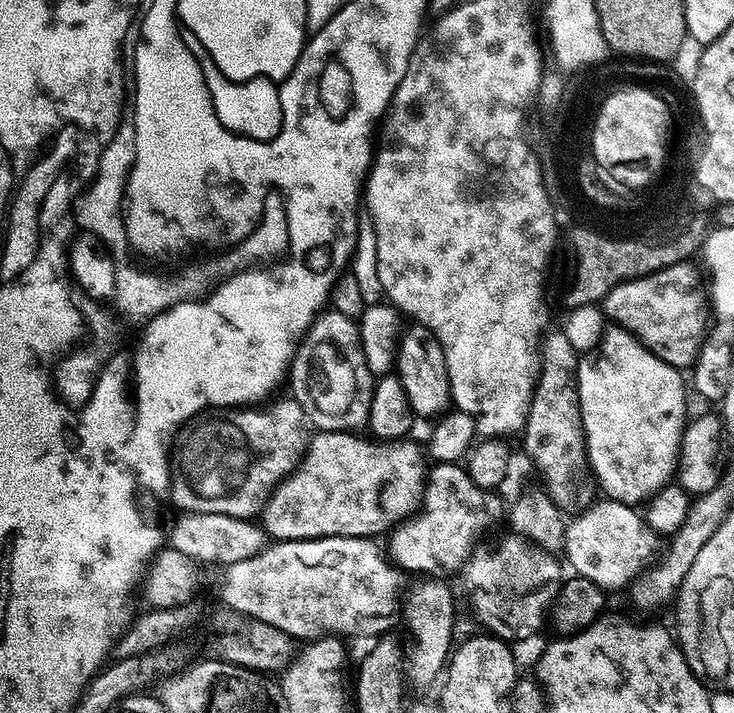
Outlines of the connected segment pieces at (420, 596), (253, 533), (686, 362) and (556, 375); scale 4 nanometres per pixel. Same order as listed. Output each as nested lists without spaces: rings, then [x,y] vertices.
[[[428,578],[425,584],[407,593],[402,604],[402,616],[412,631],[412,652],[406,656],[406,672],[421,682],[427,682],[441,675],[450,658],[450,651],[454,646],[452,640],[452,626],[456,622],[456,604],[452,601],[452,592],[443,584],[443,579]]]
[[[184,512],[170,528],[170,547],[178,550],[178,554],[186,554],[194,558],[197,564],[221,564],[227,566],[234,562],[242,562],[246,558],[254,558],[262,549],[267,548],[270,537],[255,519],[243,520],[230,514],[202,514],[201,512]]]
[[[685,262],[683,264],[675,264],[674,266],[666,266],[665,268],[660,268],[656,272],[651,272],[646,274],[642,278],[634,278],[633,280],[623,280],[620,284],[616,284],[611,288],[610,291],[604,296],[602,301],[602,312],[607,319],[611,321],[615,327],[625,328],[630,335],[638,337],[646,347],[648,347],[654,355],[658,358],[662,358],[662,362],[666,362],[670,366],[681,370],[691,369],[692,365],[696,363],[698,354],[700,353],[700,347],[704,345],[704,337],[708,335],[710,329],[710,319],[708,320],[708,314],[710,316],[710,292],[706,287],[706,276],[699,267],[695,268],[695,263]]]
[[[563,330],[549,331],[543,337],[540,350],[540,377],[536,379],[536,389],[528,407],[528,420],[523,426],[524,452],[532,459],[536,472],[540,475],[543,491],[548,493],[548,499],[558,506],[565,514],[579,514],[584,512],[598,499],[598,485],[596,476],[588,461],[584,428],[580,425],[580,399],[576,393],[576,365],[578,353]]]

